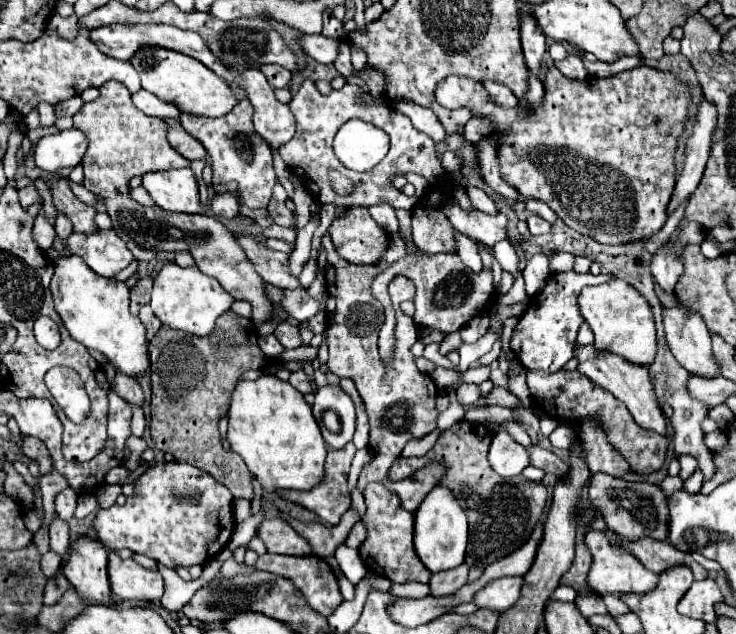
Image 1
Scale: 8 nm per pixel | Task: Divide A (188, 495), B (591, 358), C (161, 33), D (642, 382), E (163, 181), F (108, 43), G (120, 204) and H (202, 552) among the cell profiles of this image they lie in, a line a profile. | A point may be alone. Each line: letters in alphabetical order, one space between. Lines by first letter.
A H
B D
C F
E
G

